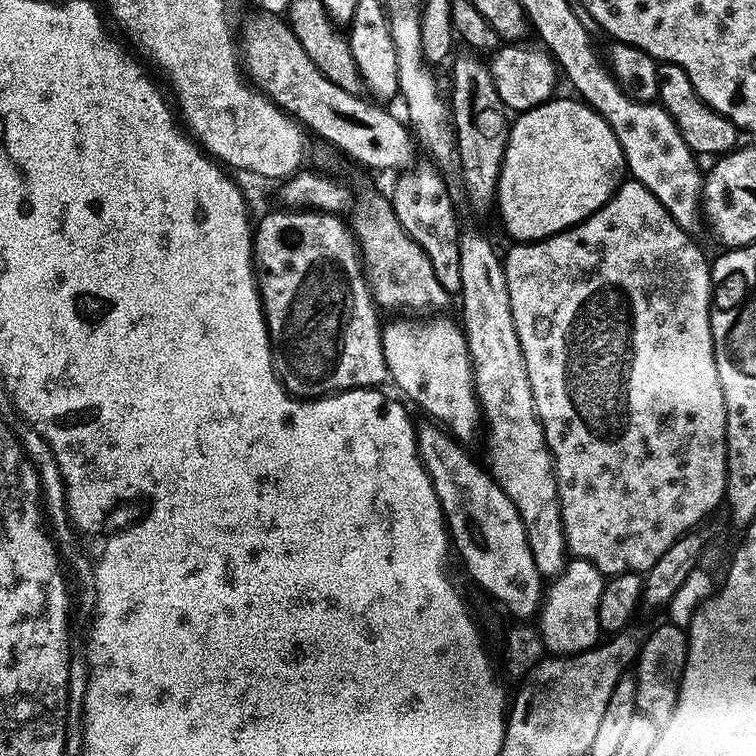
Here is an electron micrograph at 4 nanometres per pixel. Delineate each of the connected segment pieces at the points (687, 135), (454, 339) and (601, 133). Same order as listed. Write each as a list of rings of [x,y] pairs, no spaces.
[[[660,64],[660,95],[658,100],[668,111],[670,118],[674,118],[686,146],[690,146],[690,150],[695,152],[697,157],[719,158],[726,156],[728,153],[736,151],[741,143],[741,129],[736,127],[733,120],[727,120],[725,116],[718,114],[718,110],[711,108],[701,98],[698,90],[694,90],[694,82],[690,82],[690,74],[686,74],[686,70],[682,70],[682,66]]]
[[[400,318],[393,324],[385,323],[384,353],[391,383],[396,383],[422,411],[429,421],[443,428],[453,440],[469,446],[482,432],[480,400],[476,396],[476,370],[472,366],[472,355],[468,349],[468,337],[459,323],[448,318]]]
[[[560,99],[517,115],[508,139],[498,213],[516,242],[548,240],[589,220],[612,201],[626,176],[624,151],[612,127],[579,99]]]

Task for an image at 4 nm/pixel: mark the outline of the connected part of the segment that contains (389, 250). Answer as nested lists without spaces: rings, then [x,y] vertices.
[[[387,195],[361,199],[351,213],[350,227],[360,246],[372,297],[381,309],[401,308],[404,314],[447,313],[444,311],[448,308],[450,293],[438,282],[438,274],[434,274],[434,266],[430,266],[430,258],[426,258],[422,246],[418,246],[418,242],[406,234],[402,222],[398,222],[398,214]]]

